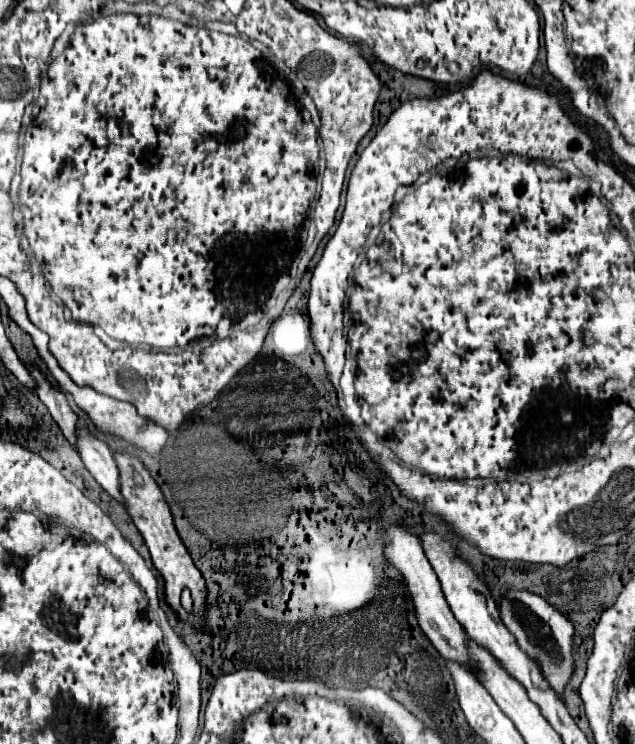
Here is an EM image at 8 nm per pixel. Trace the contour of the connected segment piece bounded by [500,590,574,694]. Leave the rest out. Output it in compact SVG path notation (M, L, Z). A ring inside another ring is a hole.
M508 590L500 602L500 616L506 628L514 634L520 648L540 664L546 680L550 686L562 694L564 686L568 684L574 672L574 658L572 658L572 636L574 626L572 622L562 616L554 606L550 606L544 598L530 594L526 590Z

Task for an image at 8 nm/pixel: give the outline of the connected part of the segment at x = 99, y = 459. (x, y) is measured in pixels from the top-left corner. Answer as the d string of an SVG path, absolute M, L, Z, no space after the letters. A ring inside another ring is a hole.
M82 426L78 432L78 452L88 468L88 472L96 478L96 482L120 504L124 504L124 498L120 494L120 474L114 456L110 454L106 442L102 442L96 436L90 436L86 428Z

